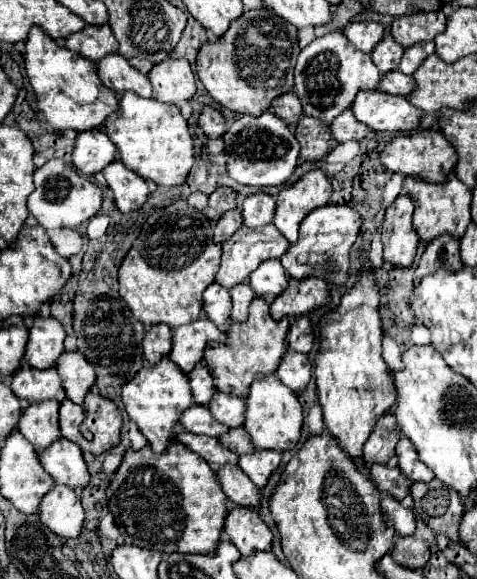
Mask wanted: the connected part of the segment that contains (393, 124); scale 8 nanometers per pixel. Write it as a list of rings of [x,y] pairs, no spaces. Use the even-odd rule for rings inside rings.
[[[358,91],[350,109],[360,123],[374,131],[410,131],[418,127],[424,115],[404,97],[382,91]]]

